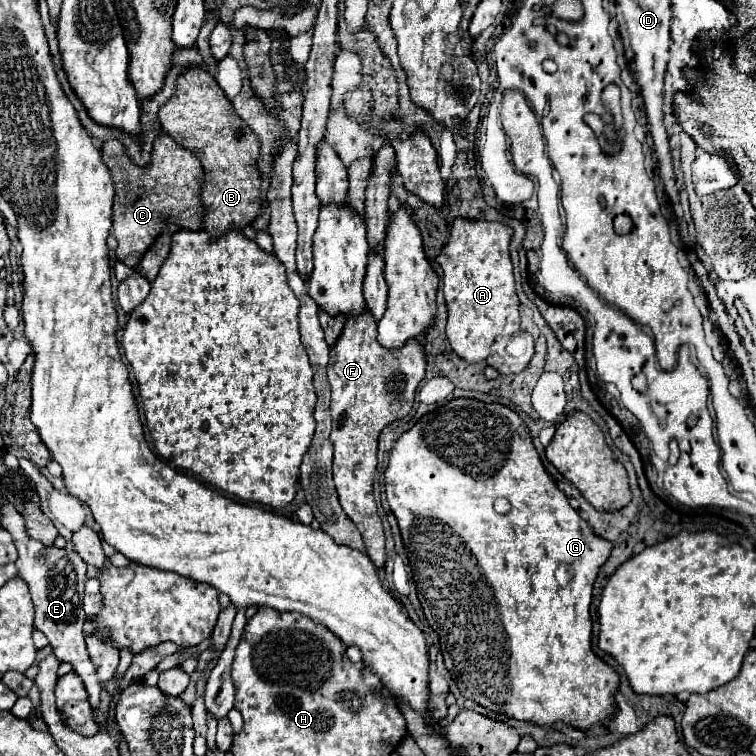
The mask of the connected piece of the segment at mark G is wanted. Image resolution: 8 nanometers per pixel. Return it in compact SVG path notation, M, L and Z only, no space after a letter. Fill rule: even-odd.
M468 398L450 400L438 410L426 414L420 422L416 422L408 432L404 432L394 442L390 450L390 462L384 472L384 482L386 482L386 498L390 504L390 510L398 520L402 540L408 550L406 554L412 564L418 600L422 604L428 624L440 638L444 664L448 672L452 674L452 680L456 682L462 696L478 702L480 706L496 714L532 722L536 726L556 726L556 722L564 722L566 726L576 728L576 730L590 730L594 724L604 724L606 720L610 720L612 714L616 712L614 694L618 692L620 676L592 652L590 602L592 602L592 588L594 588L598 570L608 560L612 544L600 536L594 536L588 522L580 518L580 514L570 506L564 492L556 488L554 480L542 466L542 460L532 444L532 438L530 438L530 432L524 420L514 410L502 404L486 404L486 402L468 400ZM496 498L506 498L512 504L512 510L508 514L498 514L494 510Z

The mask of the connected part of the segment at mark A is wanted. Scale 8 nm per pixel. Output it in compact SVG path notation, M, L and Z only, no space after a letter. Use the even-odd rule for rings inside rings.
M456 218L442 252L436 256L444 278L442 292L448 306L446 334L452 350L468 364L488 358L496 336L520 330L520 302L516 298L508 244L512 230L498 222Z

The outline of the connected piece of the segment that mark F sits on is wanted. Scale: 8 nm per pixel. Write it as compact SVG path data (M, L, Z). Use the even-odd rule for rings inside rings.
M368 310L356 318L346 318L346 326L330 350L328 382L332 388L332 434L334 444L334 482L340 504L360 530L366 554L376 570L384 568L384 530L372 494L380 432L404 418L414 406L414 394L424 378L426 360L418 340L410 340L402 350L384 350L376 340L376 322Z

